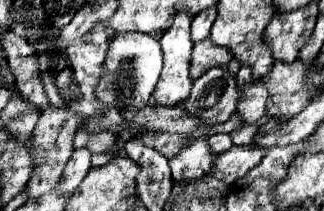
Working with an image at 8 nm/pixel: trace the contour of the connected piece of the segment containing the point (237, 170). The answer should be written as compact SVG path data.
M232 146L228 152L216 156L210 174L222 180L226 186L230 186L234 184L234 180L242 178L250 168L254 168L264 154L266 150L256 146Z

